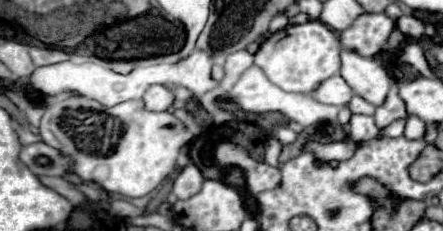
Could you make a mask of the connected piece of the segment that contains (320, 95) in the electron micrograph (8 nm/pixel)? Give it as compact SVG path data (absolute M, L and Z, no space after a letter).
M331 76L327 80L323 80L311 94L309 94L313 100L321 102L321 104L331 104L331 106L345 106L353 92L351 88L343 82L341 76Z

